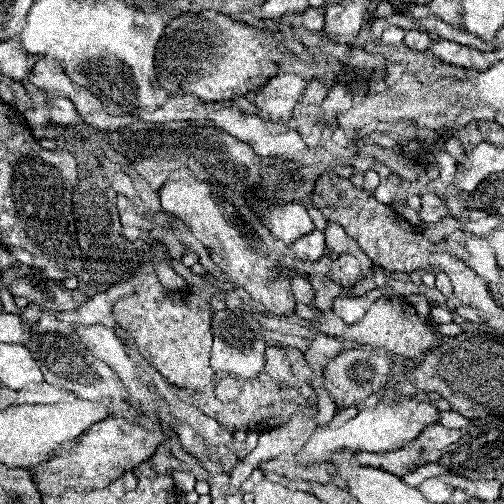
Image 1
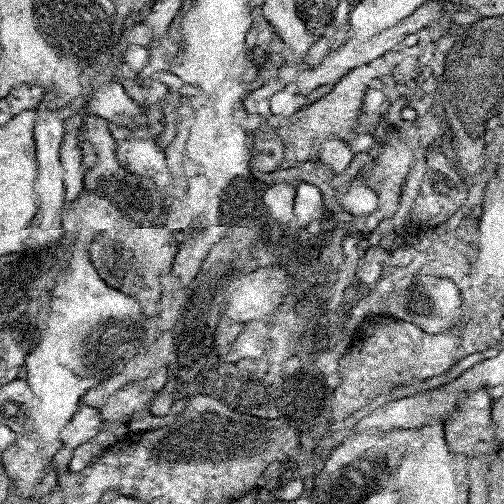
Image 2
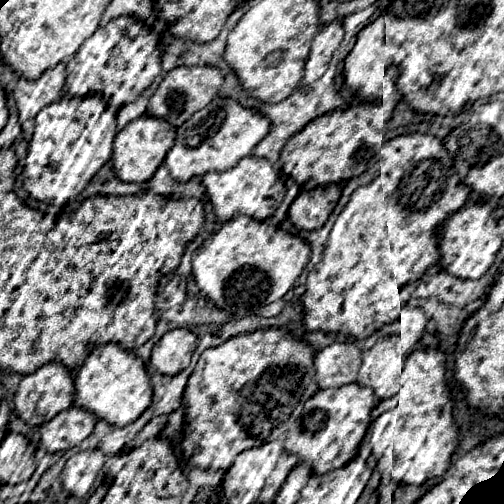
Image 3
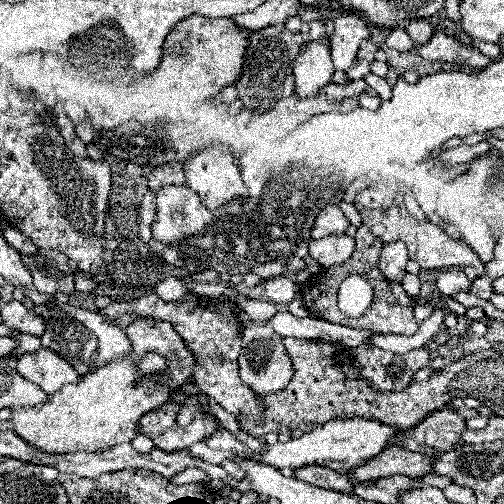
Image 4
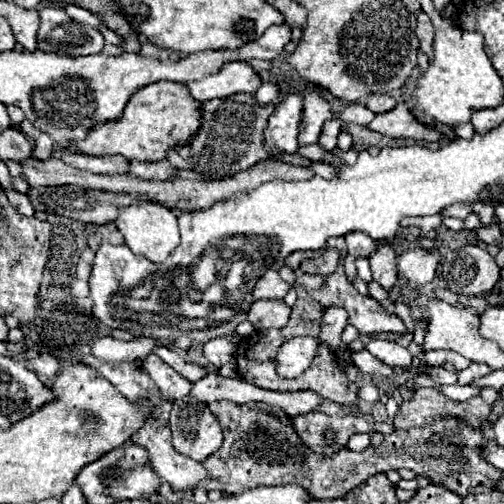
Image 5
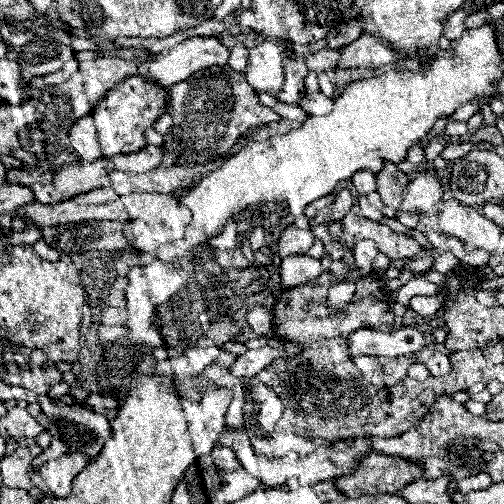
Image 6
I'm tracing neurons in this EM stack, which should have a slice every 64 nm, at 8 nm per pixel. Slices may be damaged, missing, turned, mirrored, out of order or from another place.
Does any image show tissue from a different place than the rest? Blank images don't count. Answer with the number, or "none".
3

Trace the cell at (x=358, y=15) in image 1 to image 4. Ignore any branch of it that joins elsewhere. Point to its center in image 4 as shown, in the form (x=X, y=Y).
(x=350, y=30)

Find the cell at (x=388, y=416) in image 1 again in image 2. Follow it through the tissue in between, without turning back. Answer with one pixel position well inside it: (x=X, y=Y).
(x=496, y=266)

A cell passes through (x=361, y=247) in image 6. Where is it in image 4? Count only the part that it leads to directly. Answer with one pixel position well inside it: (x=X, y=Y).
(x=394, y=259)

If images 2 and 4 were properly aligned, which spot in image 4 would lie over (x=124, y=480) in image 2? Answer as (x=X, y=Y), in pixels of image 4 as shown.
(x=4, y=120)

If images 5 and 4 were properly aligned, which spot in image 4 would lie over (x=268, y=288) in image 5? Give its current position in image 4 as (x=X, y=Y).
(x=330, y=223)

